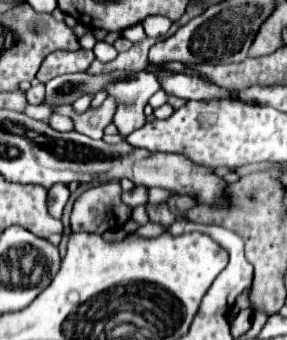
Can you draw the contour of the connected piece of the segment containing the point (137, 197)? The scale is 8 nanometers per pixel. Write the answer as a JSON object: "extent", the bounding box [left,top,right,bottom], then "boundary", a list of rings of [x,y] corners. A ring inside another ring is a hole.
{"extent":[122,186,147,208],"boundary":[[[135,186],[131,191],[122,194],[122,201],[132,208],[139,206],[139,204],[147,204],[147,188]]]}

